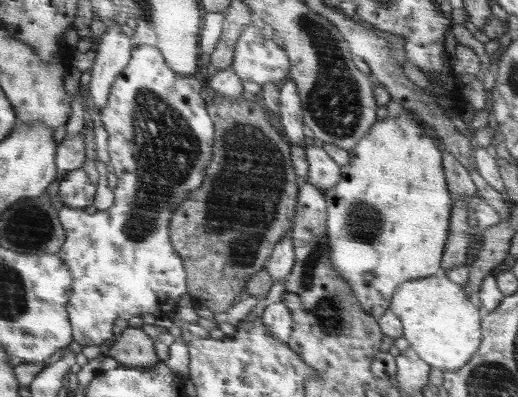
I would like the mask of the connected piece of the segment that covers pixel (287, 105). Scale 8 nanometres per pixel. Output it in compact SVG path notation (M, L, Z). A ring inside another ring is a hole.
M289 78L280 89L279 122L284 132L287 132L290 144L307 146L304 140L303 108L298 98L296 81Z

